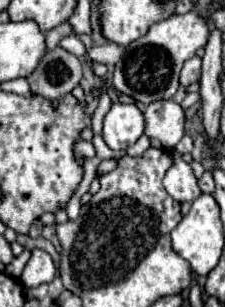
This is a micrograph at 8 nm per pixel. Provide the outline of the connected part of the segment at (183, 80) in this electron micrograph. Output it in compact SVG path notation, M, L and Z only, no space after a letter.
M194 56L192 60L188 60L182 68L182 74L180 74L180 84L182 86L190 86L192 82L198 82L200 80L200 56Z

